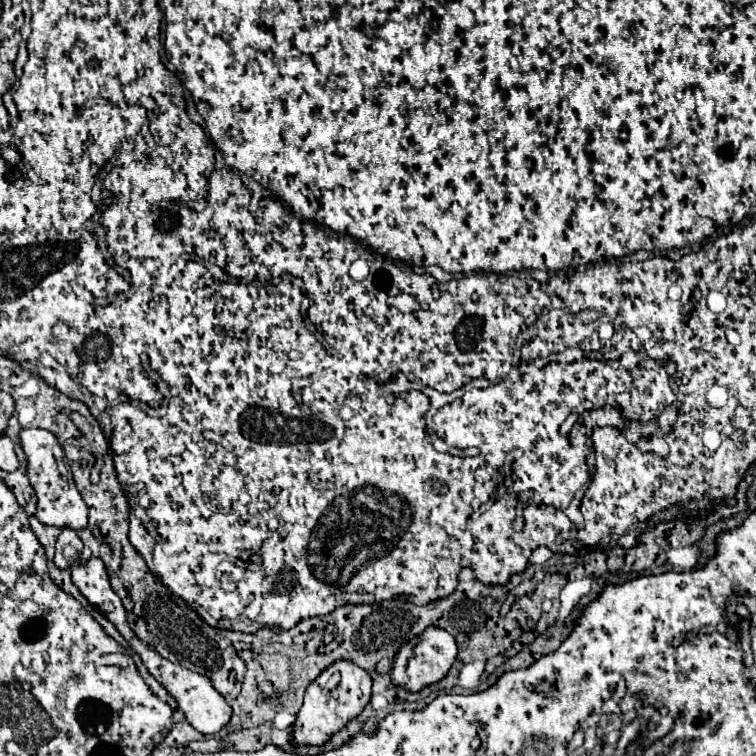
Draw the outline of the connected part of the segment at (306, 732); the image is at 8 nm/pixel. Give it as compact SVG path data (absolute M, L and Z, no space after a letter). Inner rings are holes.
M342 659L342 663L332 663L324 669L306 689L304 705L298 711L294 723L294 743L296 745L322 745L332 733L340 731L350 719L362 713L368 705L372 691L372 677L366 669L360 669L354 661ZM332 667L332 669L330 669Z

